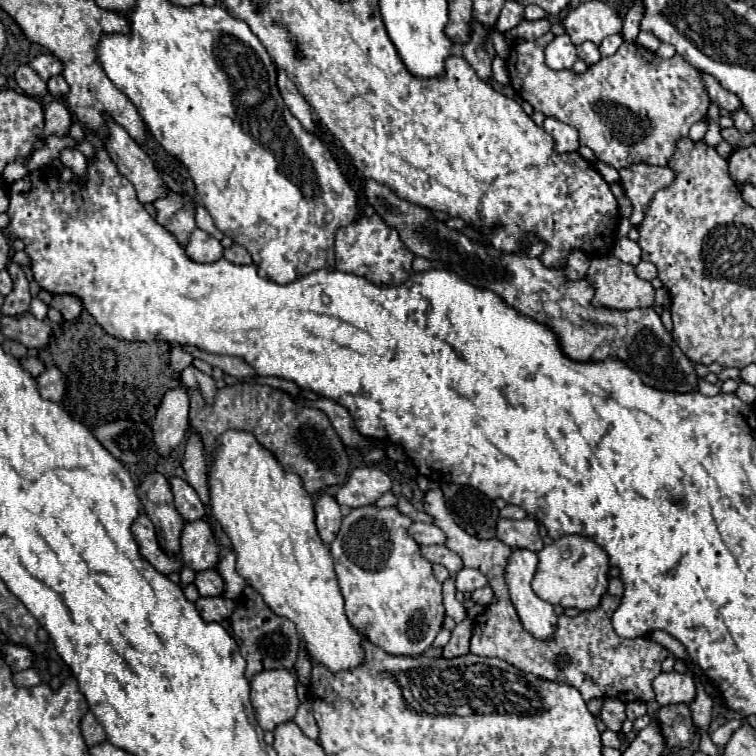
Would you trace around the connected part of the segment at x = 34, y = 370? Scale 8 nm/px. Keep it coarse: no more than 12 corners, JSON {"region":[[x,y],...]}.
{"region":[[23,358],[23,366],[31,376],[39,376],[45,370],[39,358]]}

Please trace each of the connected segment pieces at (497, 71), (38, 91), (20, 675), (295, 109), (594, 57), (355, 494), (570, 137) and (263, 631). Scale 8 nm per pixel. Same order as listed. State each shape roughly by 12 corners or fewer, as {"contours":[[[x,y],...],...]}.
{"contours":[[[496,56],[492,60],[494,79],[510,83],[506,61]],[[27,64],[15,70],[15,82],[29,96],[47,92],[47,84]],[[29,668],[13,674],[13,682],[23,688],[41,682],[39,672]],[[279,70],[277,86],[291,114],[317,132],[311,108],[297,86]],[[593,42],[577,46],[577,56],[593,66],[599,62],[601,54]],[[359,466],[337,492],[341,506],[375,504],[391,490],[377,466]],[[545,118],[543,128],[555,140],[557,152],[579,148],[577,130],[557,118]],[[251,586],[231,616],[247,680],[293,670],[295,624]]]}

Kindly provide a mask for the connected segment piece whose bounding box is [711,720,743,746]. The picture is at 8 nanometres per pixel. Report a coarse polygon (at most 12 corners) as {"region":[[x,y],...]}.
{"region":[[729,720],[711,734],[715,746],[725,746],[741,724]]}

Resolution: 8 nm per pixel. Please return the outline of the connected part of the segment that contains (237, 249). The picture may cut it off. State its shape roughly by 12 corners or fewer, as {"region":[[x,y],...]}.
{"region":[[243,246],[225,248],[223,258],[233,264],[251,264]]}

